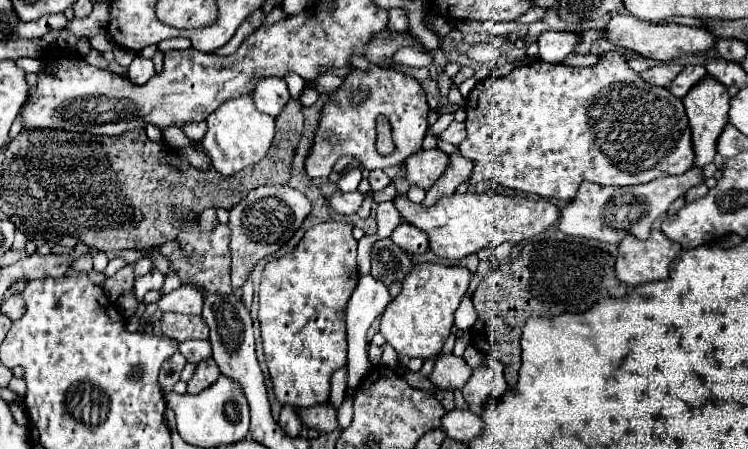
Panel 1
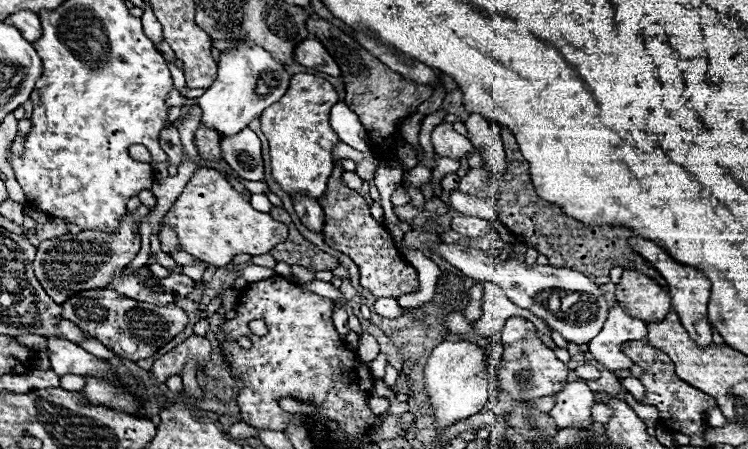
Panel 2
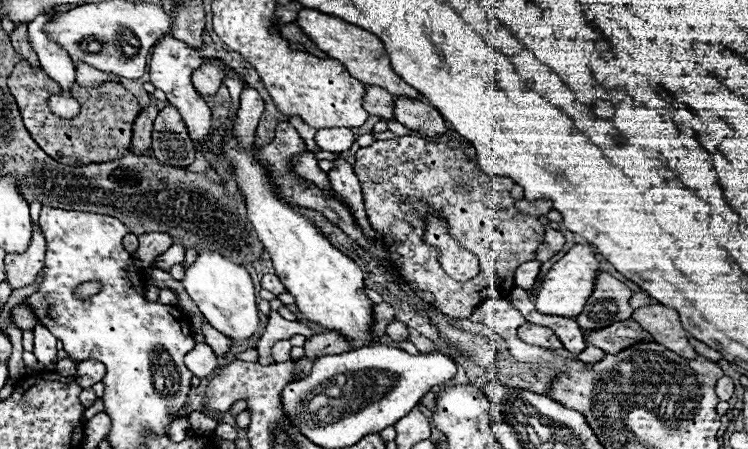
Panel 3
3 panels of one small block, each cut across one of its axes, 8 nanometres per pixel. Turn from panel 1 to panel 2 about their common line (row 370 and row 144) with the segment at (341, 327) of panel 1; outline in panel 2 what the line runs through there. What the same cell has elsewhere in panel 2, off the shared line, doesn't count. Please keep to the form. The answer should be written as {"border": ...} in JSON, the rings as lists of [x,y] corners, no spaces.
{"border":[[[294,74],[288,92],[262,112],[260,124],[270,144],[272,176],[284,192],[306,194],[310,198],[320,198],[324,194],[326,182],[334,168],[332,148],[338,142],[336,132],[332,132],[328,124],[330,108],[336,102],[338,92],[328,80],[312,74]]]}

